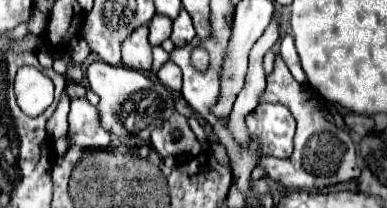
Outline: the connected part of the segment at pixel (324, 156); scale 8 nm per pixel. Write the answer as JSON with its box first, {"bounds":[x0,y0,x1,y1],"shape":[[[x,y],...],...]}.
{"bounds":[260,52,360,188],"shape":[[[280,52],[276,54],[274,60],[274,70],[272,74],[268,74],[268,86],[264,90],[262,96],[264,102],[280,102],[284,106],[290,108],[290,112],[294,114],[296,122],[298,122],[298,130],[294,136],[294,154],[288,159],[277,159],[272,156],[262,156],[260,166],[266,168],[268,176],[288,188],[326,188],[338,182],[348,182],[358,178],[360,168],[356,164],[356,148],[354,142],[350,140],[350,136],[340,130],[336,124],[328,122],[322,114],[322,100],[320,96],[310,90],[304,88],[302,84],[298,84],[286,62],[282,60]]]}

